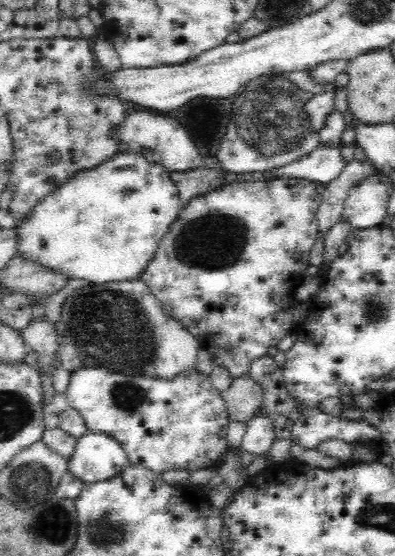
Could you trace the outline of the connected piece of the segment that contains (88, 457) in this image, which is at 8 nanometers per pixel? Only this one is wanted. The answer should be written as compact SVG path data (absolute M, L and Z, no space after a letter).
M90 431L77 439L74 453L67 460L68 472L84 484L114 478L127 462L122 445L109 435Z

